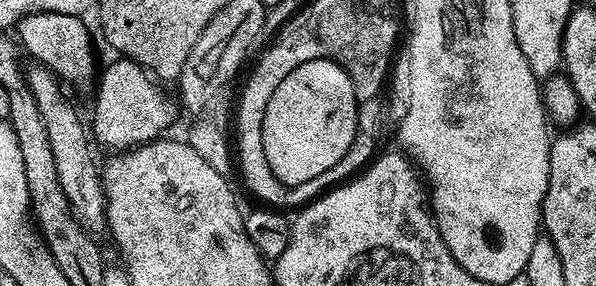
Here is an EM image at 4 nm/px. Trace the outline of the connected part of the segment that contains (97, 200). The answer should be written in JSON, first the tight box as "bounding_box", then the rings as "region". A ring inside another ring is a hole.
{"bounding_box":[27,67,107,235],"region":[[[33,67],[28,70],[27,80],[35,103],[39,103],[39,115],[43,115],[43,123],[47,126],[47,139],[51,139],[51,151],[55,155],[55,171],[59,171],[59,187],[63,187],[63,195],[67,195],[69,209],[83,228],[94,235],[100,234],[100,229],[104,230],[107,225],[105,187],[101,183],[101,169],[93,162],[95,145],[87,132],[86,122],[85,125],[81,122],[76,107],[65,98],[57,74],[44,67]]]}

